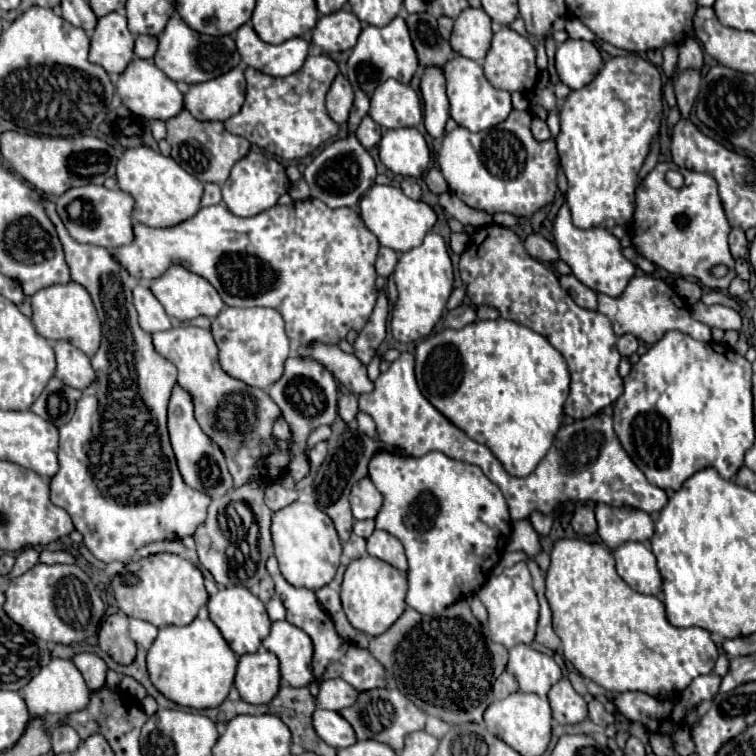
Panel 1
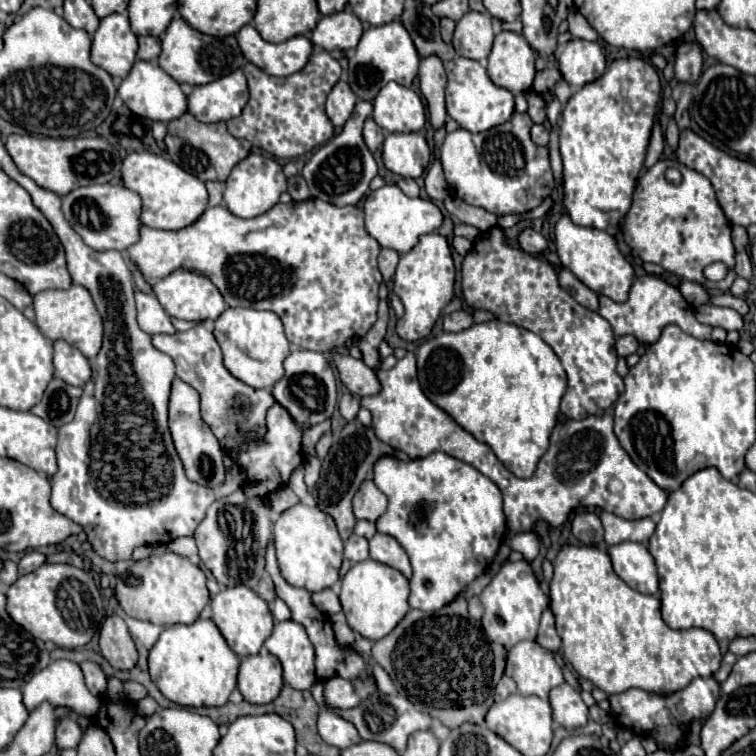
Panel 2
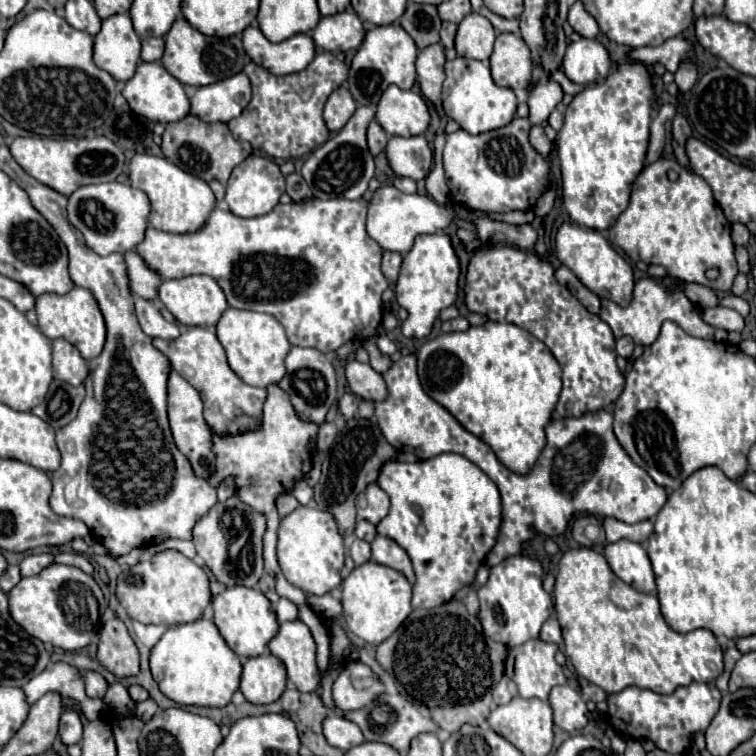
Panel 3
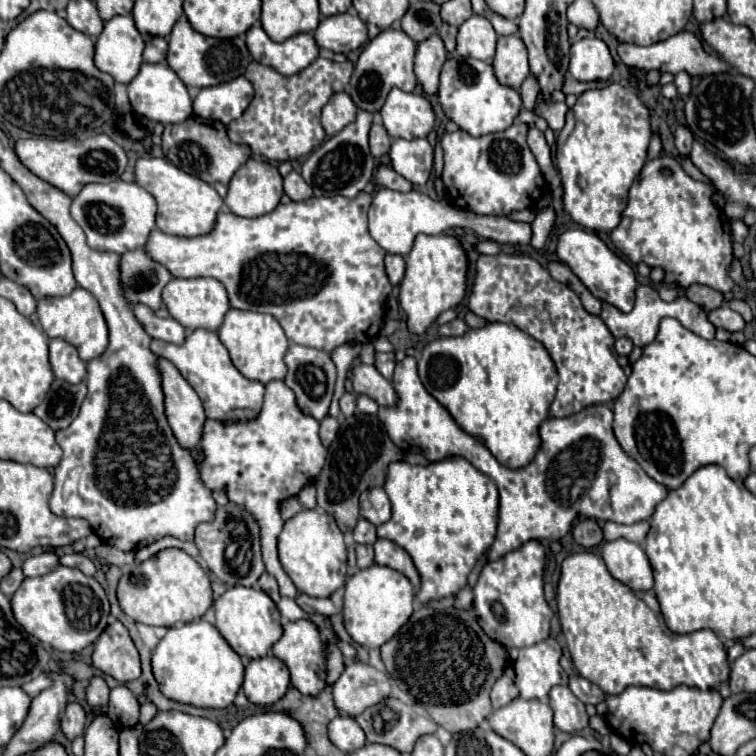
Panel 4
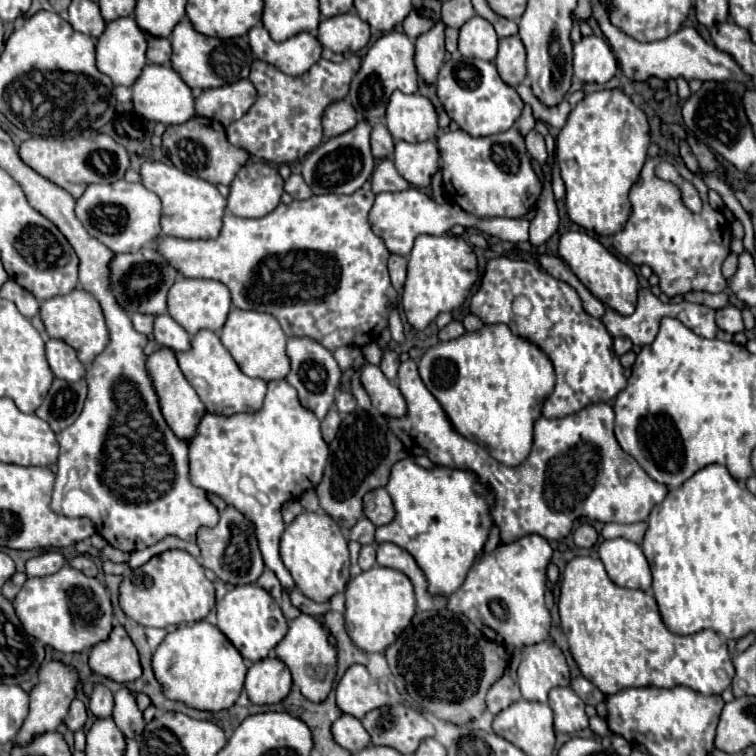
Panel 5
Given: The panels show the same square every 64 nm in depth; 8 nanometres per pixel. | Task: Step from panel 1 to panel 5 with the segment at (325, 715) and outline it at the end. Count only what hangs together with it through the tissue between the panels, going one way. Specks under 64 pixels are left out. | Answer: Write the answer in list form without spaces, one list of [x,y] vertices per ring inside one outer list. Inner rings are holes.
[[[342,714],[334,724],[332,724],[332,738],[338,746],[354,752],[360,752],[370,744],[370,736],[364,730],[362,722],[358,718],[352,718],[348,714]]]

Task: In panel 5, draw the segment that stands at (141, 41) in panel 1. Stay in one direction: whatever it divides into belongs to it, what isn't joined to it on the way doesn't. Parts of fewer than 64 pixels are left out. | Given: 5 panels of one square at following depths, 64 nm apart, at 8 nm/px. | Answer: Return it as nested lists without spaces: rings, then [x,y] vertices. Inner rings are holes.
[[[148,38],[148,52],[146,58],[152,64],[170,64],[170,56],[172,56],[172,48],[170,48],[170,40],[168,38]]]

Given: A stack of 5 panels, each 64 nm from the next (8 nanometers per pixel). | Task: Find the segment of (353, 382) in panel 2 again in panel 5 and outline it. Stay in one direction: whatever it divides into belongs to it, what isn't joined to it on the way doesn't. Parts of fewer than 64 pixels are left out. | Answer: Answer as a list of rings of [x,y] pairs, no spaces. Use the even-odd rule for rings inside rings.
[[[364,364],[360,368],[360,384],[368,392],[372,406],[378,408],[386,416],[400,418],[406,414],[406,402],[400,394],[398,386],[384,378],[382,370],[372,364]]]

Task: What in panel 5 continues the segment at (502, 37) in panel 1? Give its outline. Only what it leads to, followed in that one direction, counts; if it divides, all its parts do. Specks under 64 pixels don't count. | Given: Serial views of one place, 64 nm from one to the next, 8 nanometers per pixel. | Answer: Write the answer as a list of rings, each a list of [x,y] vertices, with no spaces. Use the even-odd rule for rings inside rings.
[[[508,36],[500,40],[496,68],[500,78],[508,86],[518,86],[526,78],[526,50],[518,36]]]

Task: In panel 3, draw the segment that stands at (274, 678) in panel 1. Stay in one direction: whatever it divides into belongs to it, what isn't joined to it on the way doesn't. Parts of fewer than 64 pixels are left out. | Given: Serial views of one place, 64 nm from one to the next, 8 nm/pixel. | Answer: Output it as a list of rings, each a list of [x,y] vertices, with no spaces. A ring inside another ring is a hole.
[[[264,652],[256,658],[248,658],[242,666],[240,690],[252,704],[270,704],[280,698],[286,688],[286,668],[284,664]]]

